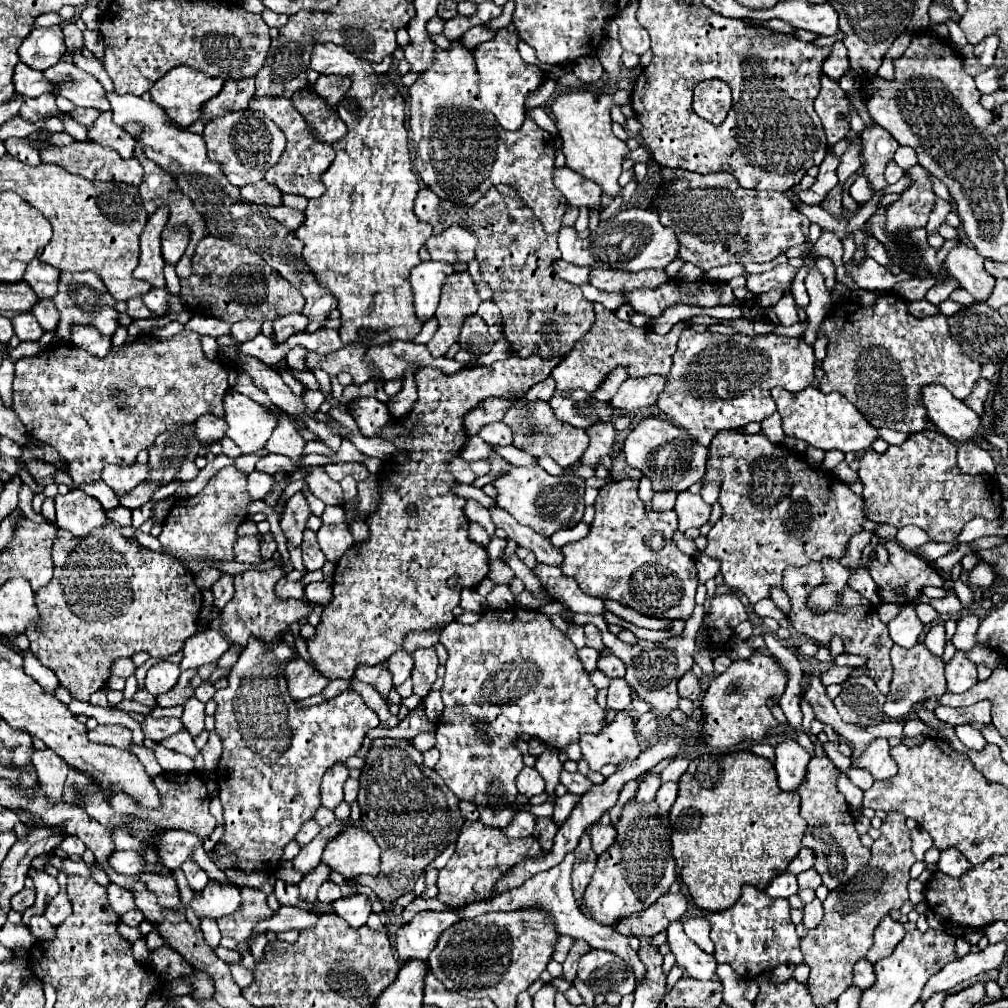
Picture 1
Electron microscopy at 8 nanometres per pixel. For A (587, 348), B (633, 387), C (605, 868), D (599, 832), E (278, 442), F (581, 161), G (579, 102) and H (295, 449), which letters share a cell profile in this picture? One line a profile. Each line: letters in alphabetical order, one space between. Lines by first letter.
A
B
C
D
E H
F G

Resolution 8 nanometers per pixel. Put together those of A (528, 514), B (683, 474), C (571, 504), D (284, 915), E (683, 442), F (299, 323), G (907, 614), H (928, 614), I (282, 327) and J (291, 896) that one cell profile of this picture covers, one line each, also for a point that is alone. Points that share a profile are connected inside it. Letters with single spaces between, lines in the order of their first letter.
A C
B E
D
F I
G
H
J

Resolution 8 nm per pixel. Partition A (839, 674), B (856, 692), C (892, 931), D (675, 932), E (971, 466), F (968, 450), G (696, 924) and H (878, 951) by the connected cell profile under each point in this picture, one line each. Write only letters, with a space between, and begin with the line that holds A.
A
B
C H
D
E F
G

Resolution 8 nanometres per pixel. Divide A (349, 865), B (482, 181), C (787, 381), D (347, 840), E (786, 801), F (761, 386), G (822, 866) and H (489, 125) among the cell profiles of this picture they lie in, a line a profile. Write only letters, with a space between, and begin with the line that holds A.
A D
B H
C F
E
G

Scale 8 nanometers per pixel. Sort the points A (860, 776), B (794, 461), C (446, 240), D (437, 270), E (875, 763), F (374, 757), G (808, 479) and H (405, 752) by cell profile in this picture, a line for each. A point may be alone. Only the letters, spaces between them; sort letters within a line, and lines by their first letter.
A
B G
C
D
E
F H

